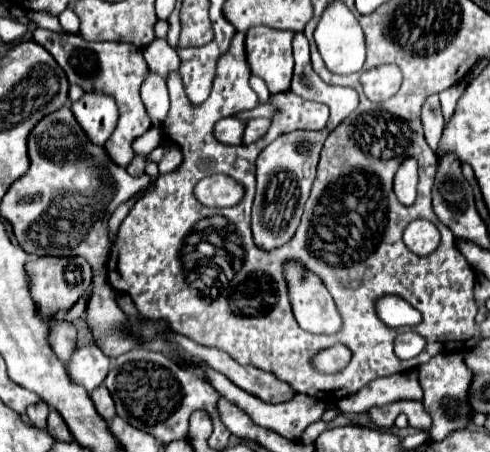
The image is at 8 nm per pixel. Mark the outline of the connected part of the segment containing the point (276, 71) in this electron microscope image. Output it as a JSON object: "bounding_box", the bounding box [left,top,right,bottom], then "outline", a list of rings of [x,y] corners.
{"bounding_box":[247,26,294,95],"outline":[[[266,26],[252,28],[247,31],[247,61],[251,73],[261,77],[271,95],[289,91],[294,59],[292,40],[294,33],[271,29]]]}

